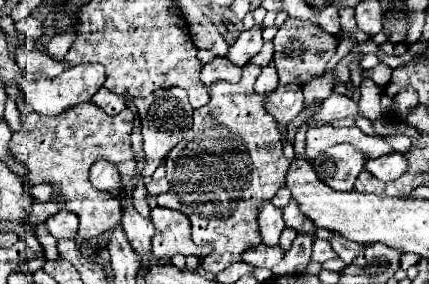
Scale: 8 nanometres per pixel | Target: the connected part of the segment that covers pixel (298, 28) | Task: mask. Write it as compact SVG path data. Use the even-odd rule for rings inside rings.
M288 17L274 37L274 67L278 71L280 85L288 85L288 83L304 85L308 83L308 79L312 79L312 75L322 75L326 63L336 53L336 47L338 47L336 35L322 31L318 25L308 23L304 19Z

